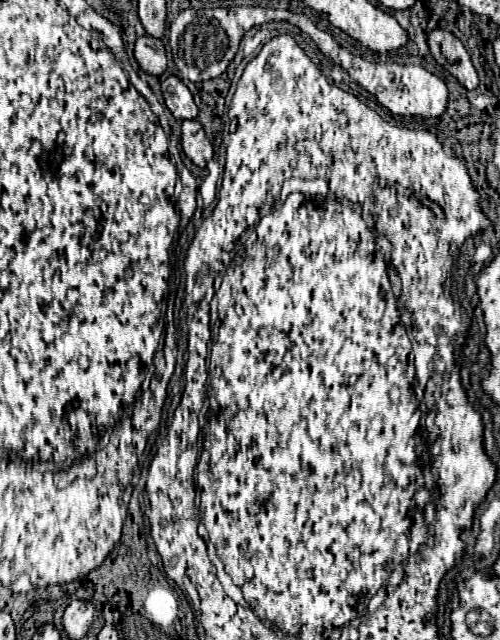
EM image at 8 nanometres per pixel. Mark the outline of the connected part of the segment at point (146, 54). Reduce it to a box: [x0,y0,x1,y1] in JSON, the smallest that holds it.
[135,35,167,75]

